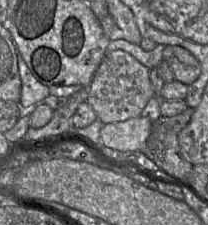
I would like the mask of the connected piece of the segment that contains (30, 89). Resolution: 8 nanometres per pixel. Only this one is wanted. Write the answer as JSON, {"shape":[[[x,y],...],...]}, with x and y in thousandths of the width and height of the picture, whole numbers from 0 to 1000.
{"shape":[[[82,213],[82,284],[101,351],[101,418],[91,467],[101,480],[159,484],[231,427],[337,431],[389,400],[399,382],[341,378],[327,396],[303,387],[226,387],[192,369],[144,320]]]}

